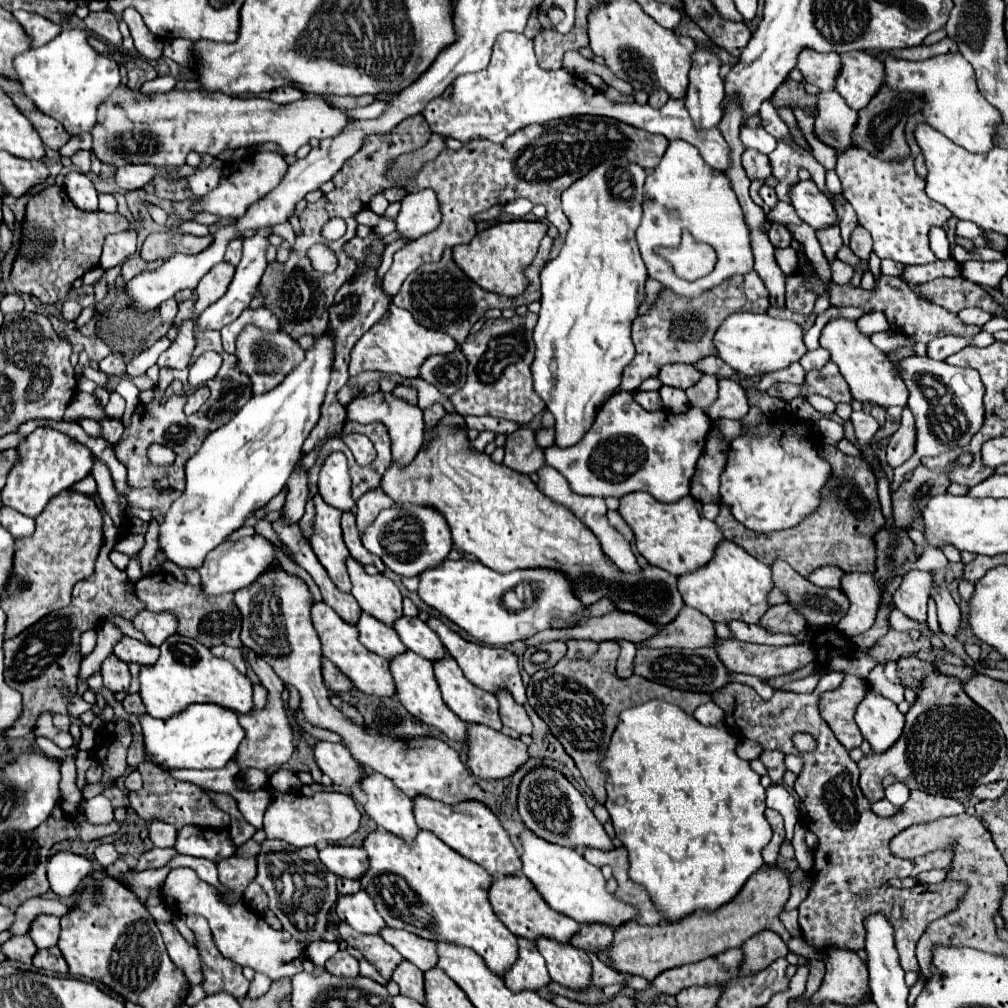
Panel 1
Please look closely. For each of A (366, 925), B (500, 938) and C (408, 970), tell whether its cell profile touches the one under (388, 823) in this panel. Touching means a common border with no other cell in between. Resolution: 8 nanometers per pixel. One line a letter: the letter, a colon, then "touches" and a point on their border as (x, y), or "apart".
A: apart
B: touches (399, 836)
C: apart

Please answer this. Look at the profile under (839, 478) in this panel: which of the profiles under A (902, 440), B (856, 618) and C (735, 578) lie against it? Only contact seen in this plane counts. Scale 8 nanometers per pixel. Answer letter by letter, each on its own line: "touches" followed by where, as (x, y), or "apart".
A: apart
B: touches (858, 572)
C: touches (746, 551)

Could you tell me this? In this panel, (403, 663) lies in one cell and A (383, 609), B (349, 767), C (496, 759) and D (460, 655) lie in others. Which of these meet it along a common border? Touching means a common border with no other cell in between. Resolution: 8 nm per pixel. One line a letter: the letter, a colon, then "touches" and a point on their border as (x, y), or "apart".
A: apart
B: apart
C: touches (466, 732)
D: apart

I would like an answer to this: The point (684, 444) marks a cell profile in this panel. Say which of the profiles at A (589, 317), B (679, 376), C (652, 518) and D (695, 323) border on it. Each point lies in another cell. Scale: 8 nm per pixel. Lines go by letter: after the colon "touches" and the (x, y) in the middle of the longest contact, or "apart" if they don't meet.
A: touches (591, 425)
B: apart
C: touches (654, 496)
D: touches (623, 391)

